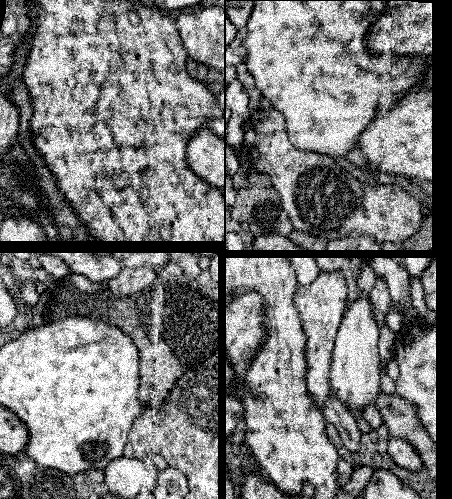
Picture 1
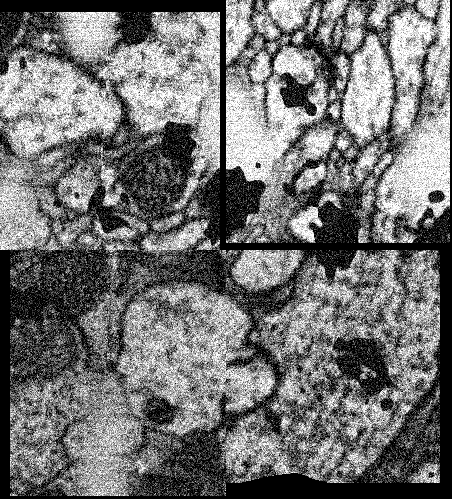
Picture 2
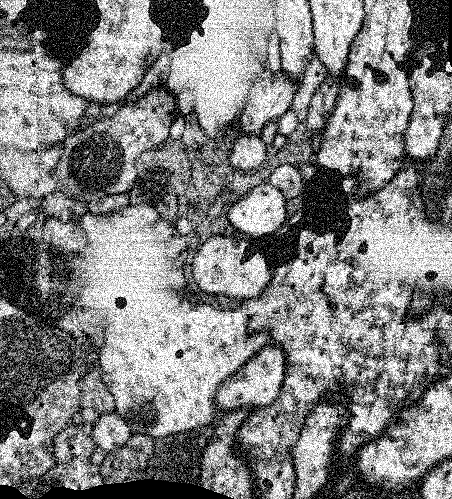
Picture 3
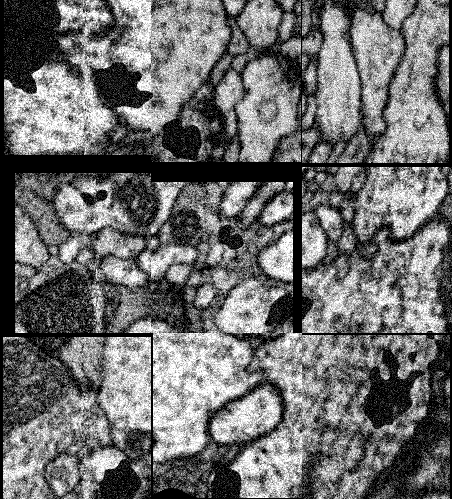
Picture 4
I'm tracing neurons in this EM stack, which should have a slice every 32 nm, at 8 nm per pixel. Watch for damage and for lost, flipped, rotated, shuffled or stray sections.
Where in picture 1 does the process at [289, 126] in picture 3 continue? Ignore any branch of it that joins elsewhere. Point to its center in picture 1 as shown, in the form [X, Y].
[373, 418]

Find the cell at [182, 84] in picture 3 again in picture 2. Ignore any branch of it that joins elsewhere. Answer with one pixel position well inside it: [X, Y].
[261, 68]

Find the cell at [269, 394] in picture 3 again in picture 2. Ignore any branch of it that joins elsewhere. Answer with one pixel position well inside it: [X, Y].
[234, 391]

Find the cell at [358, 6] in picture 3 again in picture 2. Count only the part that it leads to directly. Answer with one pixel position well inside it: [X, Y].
[411, 34]

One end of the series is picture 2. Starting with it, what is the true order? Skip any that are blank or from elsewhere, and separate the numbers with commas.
2, 1, 4, 3

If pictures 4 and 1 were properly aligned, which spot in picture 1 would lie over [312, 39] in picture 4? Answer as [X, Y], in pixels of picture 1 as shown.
[385, 299]

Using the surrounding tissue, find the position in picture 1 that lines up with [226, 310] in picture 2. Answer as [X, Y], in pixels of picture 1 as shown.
[16, 352]

